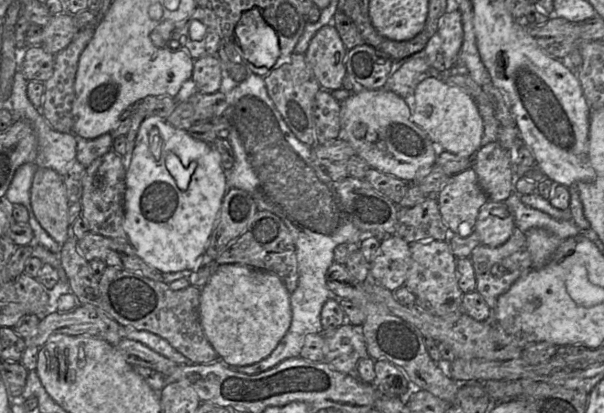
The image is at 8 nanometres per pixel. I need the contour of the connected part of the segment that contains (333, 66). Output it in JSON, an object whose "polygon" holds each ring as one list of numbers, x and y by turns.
{"polygon":[[332,23,322,27,313,36,304,55,321,89,332,92,342,88,347,75,347,52]]}

